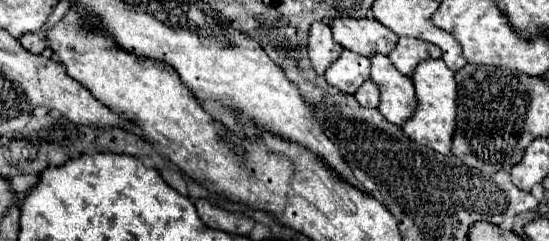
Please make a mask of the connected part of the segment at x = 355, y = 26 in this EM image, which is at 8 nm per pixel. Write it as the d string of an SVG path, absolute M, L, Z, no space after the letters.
M333 19L333 37L349 51L359 55L389 55L399 37L375 19Z

